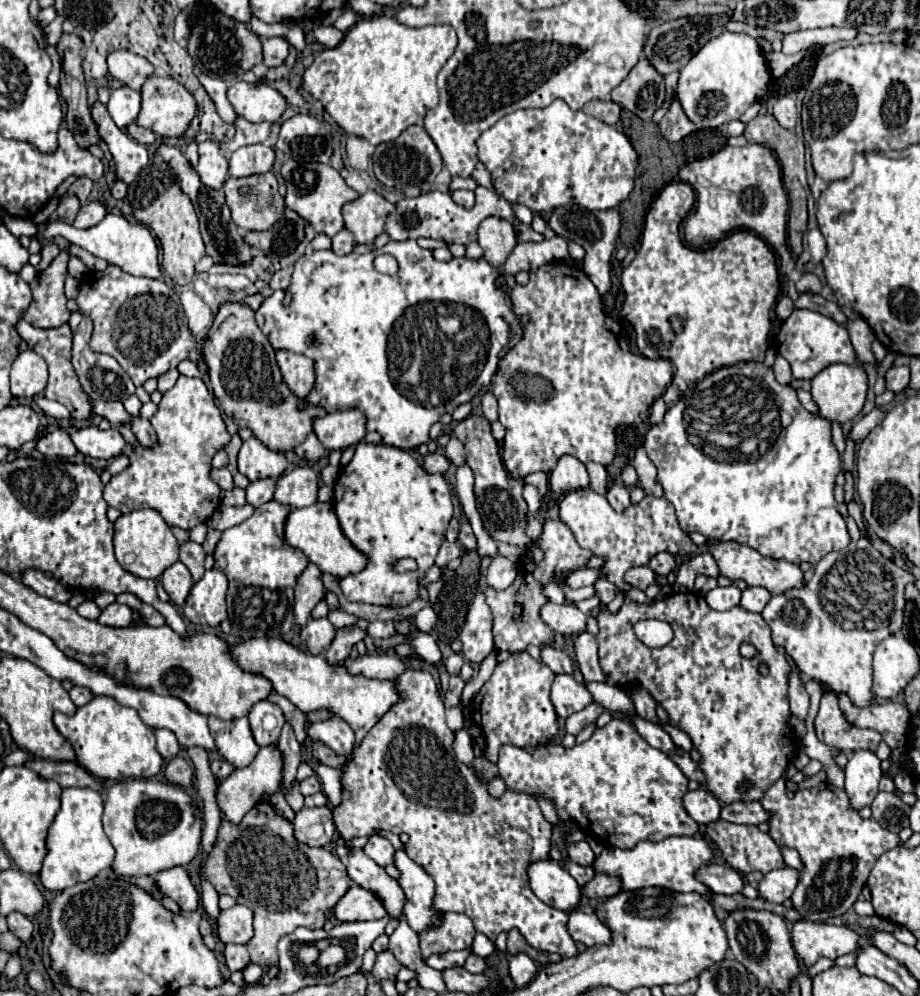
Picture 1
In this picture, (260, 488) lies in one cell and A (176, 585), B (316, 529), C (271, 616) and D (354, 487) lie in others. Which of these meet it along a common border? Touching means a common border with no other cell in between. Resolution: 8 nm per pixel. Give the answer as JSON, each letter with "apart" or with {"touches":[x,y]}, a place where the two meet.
{"A":"apart","B":"apart","C":{"touches":[264,503]},"D":"apart"}

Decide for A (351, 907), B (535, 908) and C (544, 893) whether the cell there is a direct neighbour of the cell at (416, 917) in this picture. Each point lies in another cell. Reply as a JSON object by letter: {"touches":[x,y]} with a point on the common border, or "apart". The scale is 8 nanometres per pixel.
{"A":"apart","B":{"touches":[429,875]},"C":"apart"}

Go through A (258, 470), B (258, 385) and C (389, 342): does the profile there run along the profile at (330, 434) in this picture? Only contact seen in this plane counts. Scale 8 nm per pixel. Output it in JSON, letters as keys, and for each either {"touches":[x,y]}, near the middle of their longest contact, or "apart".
{"A":"apart","B":{"touches":[316,419]},"C":{"touches":[353,408]}}

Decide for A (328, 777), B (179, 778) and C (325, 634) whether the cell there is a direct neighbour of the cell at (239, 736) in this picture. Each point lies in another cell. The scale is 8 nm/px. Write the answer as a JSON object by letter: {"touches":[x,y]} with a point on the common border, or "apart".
{"A":"apart","B":"apart","C":"apart"}

